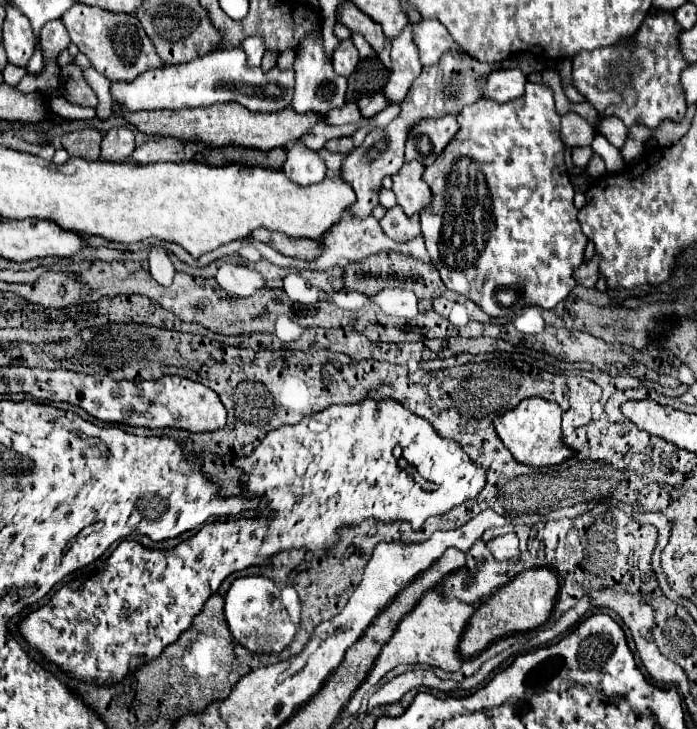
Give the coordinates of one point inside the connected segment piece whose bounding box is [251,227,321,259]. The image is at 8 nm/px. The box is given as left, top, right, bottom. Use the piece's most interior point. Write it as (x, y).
(293, 246)

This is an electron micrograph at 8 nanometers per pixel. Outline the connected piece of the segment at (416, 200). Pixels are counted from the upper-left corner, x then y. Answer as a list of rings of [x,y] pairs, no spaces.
[[[407,161],[391,179],[393,193],[397,195],[397,203],[405,209],[407,215],[419,213],[423,207],[431,203],[431,189],[421,179],[425,167],[417,161]]]

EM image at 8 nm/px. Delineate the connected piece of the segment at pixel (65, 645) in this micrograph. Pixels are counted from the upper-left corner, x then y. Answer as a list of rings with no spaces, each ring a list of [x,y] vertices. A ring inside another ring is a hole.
[[[365,399],[365,401],[355,403],[355,405],[331,405],[331,407],[323,409],[323,411],[319,411],[319,413],[313,413],[313,415],[309,415],[309,417],[303,417],[303,421],[297,423],[297,425],[281,425],[281,427],[277,427],[277,429],[273,429],[273,431],[269,431],[269,433],[265,435],[263,443],[257,447],[257,451],[255,451],[253,455],[249,455],[249,457],[235,457],[235,459],[233,459],[233,465],[235,465],[235,467],[241,467],[241,469],[249,475],[247,491],[265,497],[267,503],[271,505],[271,509],[273,509],[277,515],[273,515],[273,517],[267,519],[267,521],[265,521],[265,519],[237,519],[237,521],[225,521],[225,523],[207,523],[201,531],[197,531],[197,535],[193,535],[191,539],[185,539],[183,543],[179,543],[177,547],[173,547],[173,549],[169,549],[169,551],[147,549],[147,547],[139,545],[137,541],[121,541],[121,545],[119,545],[119,547],[109,555],[109,559],[105,561],[105,567],[88,578],[85,583],[81,583],[80,595],[79,592],[71,591],[67,585],[63,585],[63,587],[51,597],[51,601],[49,601],[47,605],[43,605],[43,607],[39,607],[39,609],[35,609],[33,613],[27,615],[27,619],[19,625],[19,629],[21,629],[21,635],[25,637],[25,641],[29,643],[29,647],[31,647],[31,649],[37,649],[37,651],[43,653],[49,661],[55,661],[63,671],[67,671],[69,675],[73,675],[73,677],[77,677],[77,679],[85,679],[85,681],[89,681],[89,683],[91,683],[91,681],[97,681],[97,683],[101,683],[101,685],[119,683],[135,665],[143,665],[145,661],[155,659],[157,655],[161,655],[161,651],[163,651],[167,645],[175,643],[177,637],[179,637],[185,629],[191,627],[193,617],[203,609],[205,601],[207,601],[213,593],[217,593],[219,585],[223,583],[223,579],[225,579],[227,575],[231,575],[231,573],[235,573],[235,571],[243,571],[243,569],[247,569],[247,567],[251,567],[251,565],[263,565],[263,563],[269,561],[271,555],[275,555],[275,553],[279,553],[279,551],[285,551],[285,549],[307,547],[307,549],[313,551],[315,557],[325,557],[325,555],[327,555],[327,549],[329,549],[331,545],[335,545],[337,539],[339,539],[339,535],[337,535],[337,529],[339,529],[339,527],[343,527],[343,525],[357,525],[357,523],[361,523],[363,519],[369,519],[369,517],[375,517],[375,519],[385,521],[385,523],[389,523],[389,521],[409,521],[411,527],[413,527],[415,531],[419,531],[419,529],[423,527],[423,523],[425,523],[427,517],[431,517],[431,515],[443,515],[443,513],[447,513],[451,507],[455,507],[455,505],[459,505],[459,503],[463,503],[463,501],[467,501],[467,499],[475,499],[486,484],[485,471],[483,471],[481,467],[477,467],[475,463],[469,461],[467,453],[461,449],[459,443],[455,443],[455,441],[451,441],[451,439],[439,437],[439,435],[433,431],[433,427],[431,427],[430,423],[427,423],[425,419],[417,417],[415,413],[411,413],[411,411],[405,409],[401,403],[389,401],[389,399],[387,399],[387,401]],[[397,445],[403,449],[403,459],[405,459],[411,467],[415,467],[415,469],[419,471],[419,475],[421,475],[425,481],[435,483],[439,491],[425,491],[425,489],[421,489],[421,487],[397,465],[397,459],[393,457],[393,448]]]

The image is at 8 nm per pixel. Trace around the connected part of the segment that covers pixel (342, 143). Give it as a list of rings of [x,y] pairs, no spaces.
[[[339,137],[339,139],[331,139],[327,141],[325,149],[333,151],[333,153],[349,153],[353,149],[353,139],[351,137]]]

